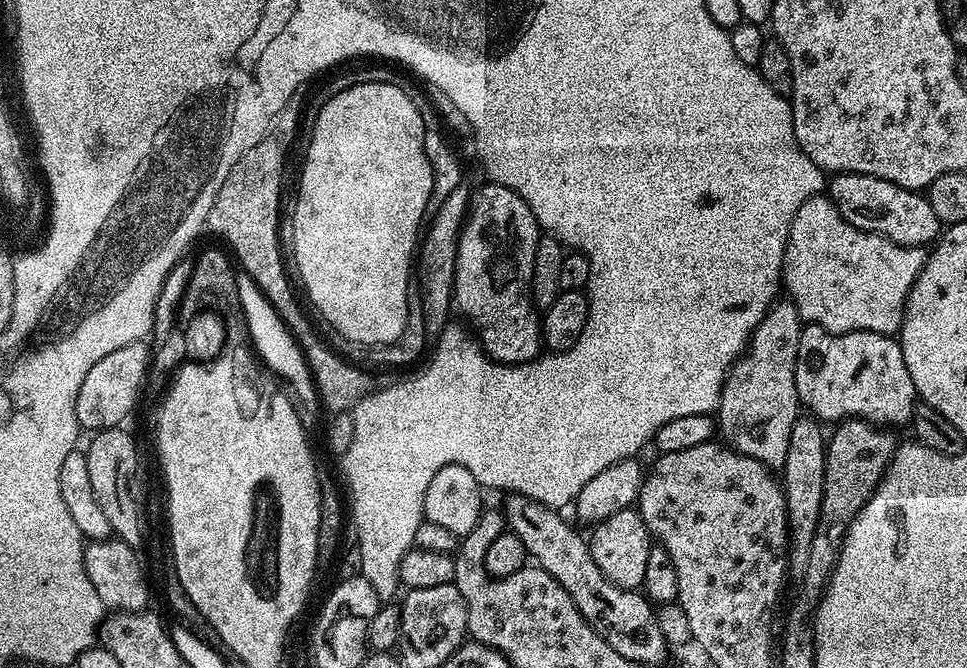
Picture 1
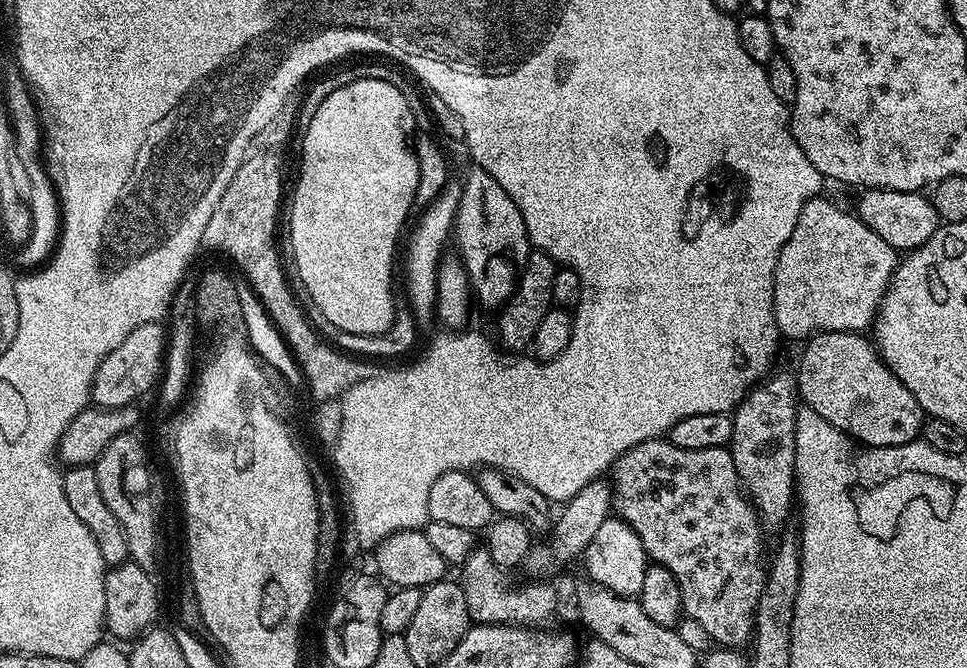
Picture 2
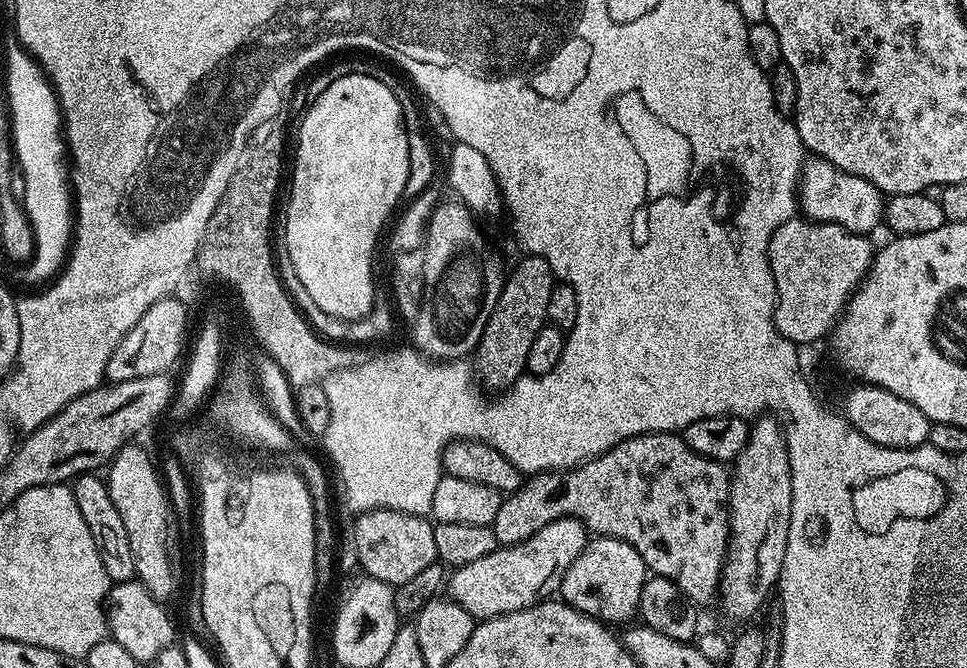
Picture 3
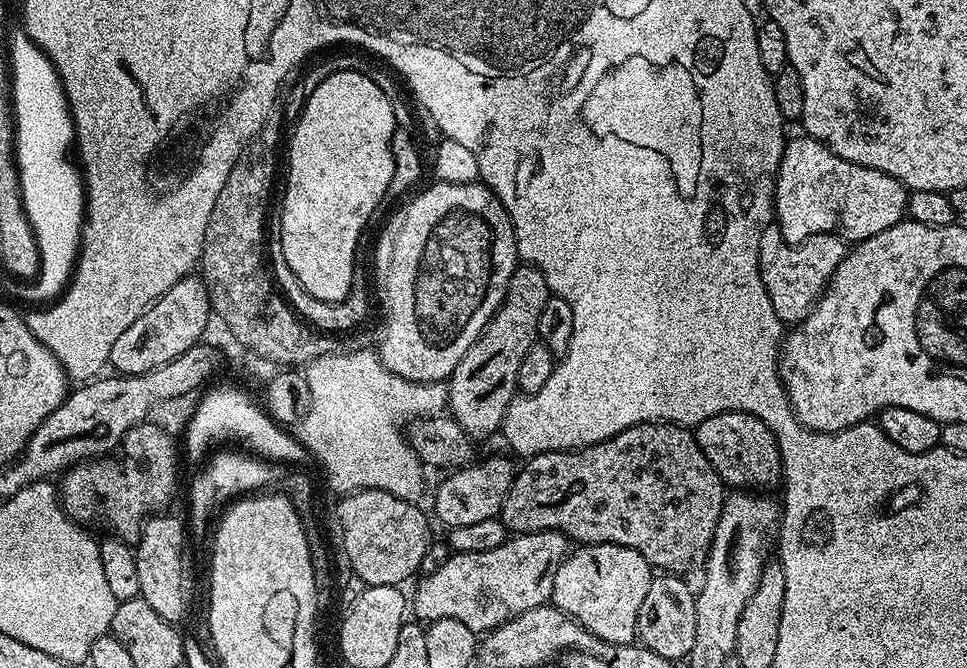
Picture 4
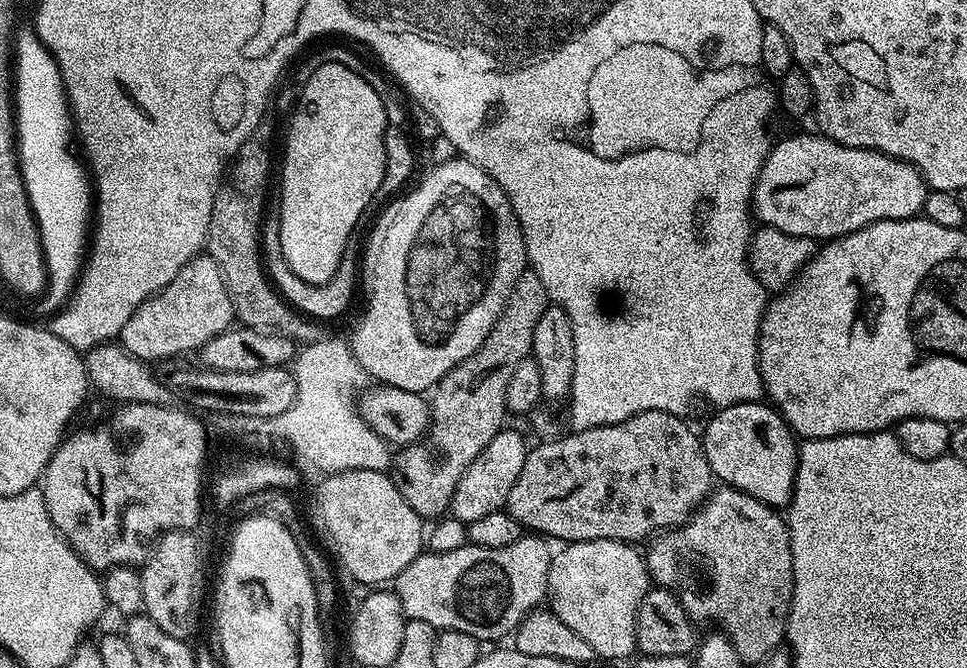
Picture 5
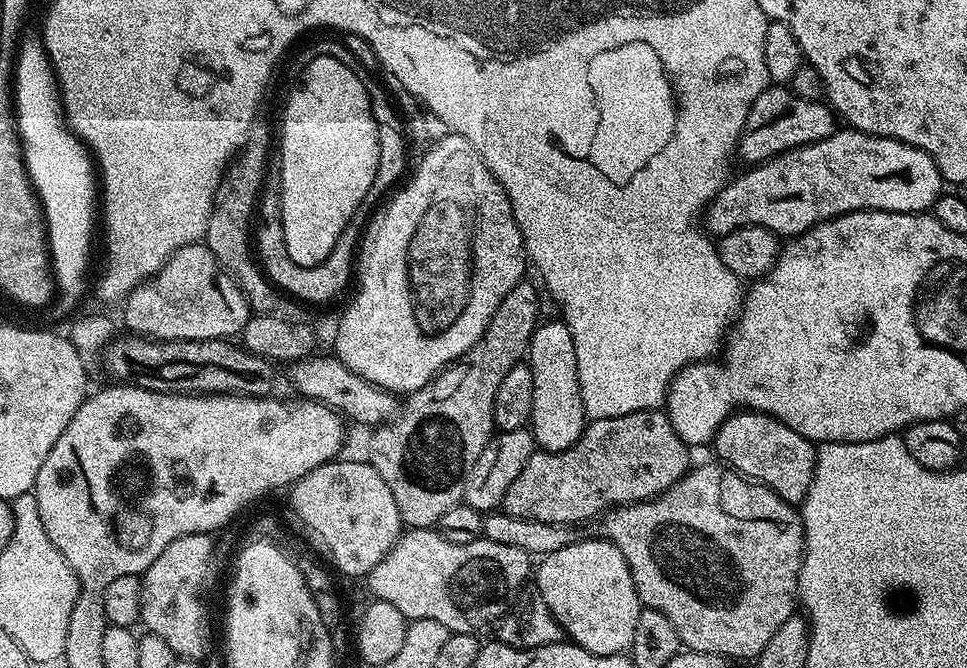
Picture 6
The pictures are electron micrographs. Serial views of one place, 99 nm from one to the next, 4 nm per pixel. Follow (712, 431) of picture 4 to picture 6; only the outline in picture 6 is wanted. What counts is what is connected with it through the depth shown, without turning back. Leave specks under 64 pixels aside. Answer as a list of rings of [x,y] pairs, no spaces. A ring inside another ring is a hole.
[[[737,410],[726,418],[726,422],[722,422],[716,432],[715,448],[715,459],[719,463],[757,484],[765,484],[787,504],[803,505],[814,479],[817,445],[802,438],[802,434],[790,430],[790,426],[786,426],[778,418],[764,412]]]

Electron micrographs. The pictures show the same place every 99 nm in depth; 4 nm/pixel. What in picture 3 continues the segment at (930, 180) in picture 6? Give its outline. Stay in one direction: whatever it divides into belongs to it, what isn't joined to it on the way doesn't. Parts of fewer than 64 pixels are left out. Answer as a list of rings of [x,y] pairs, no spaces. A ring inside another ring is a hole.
[[[817,156],[805,159],[804,169],[800,171],[798,208],[807,219],[837,224],[851,232],[872,234],[876,227],[881,227],[884,219],[885,203],[885,197],[880,189],[874,186],[874,182],[866,182],[866,178],[858,178],[858,174],[850,174],[846,170],[838,170],[838,166],[834,166]]]

